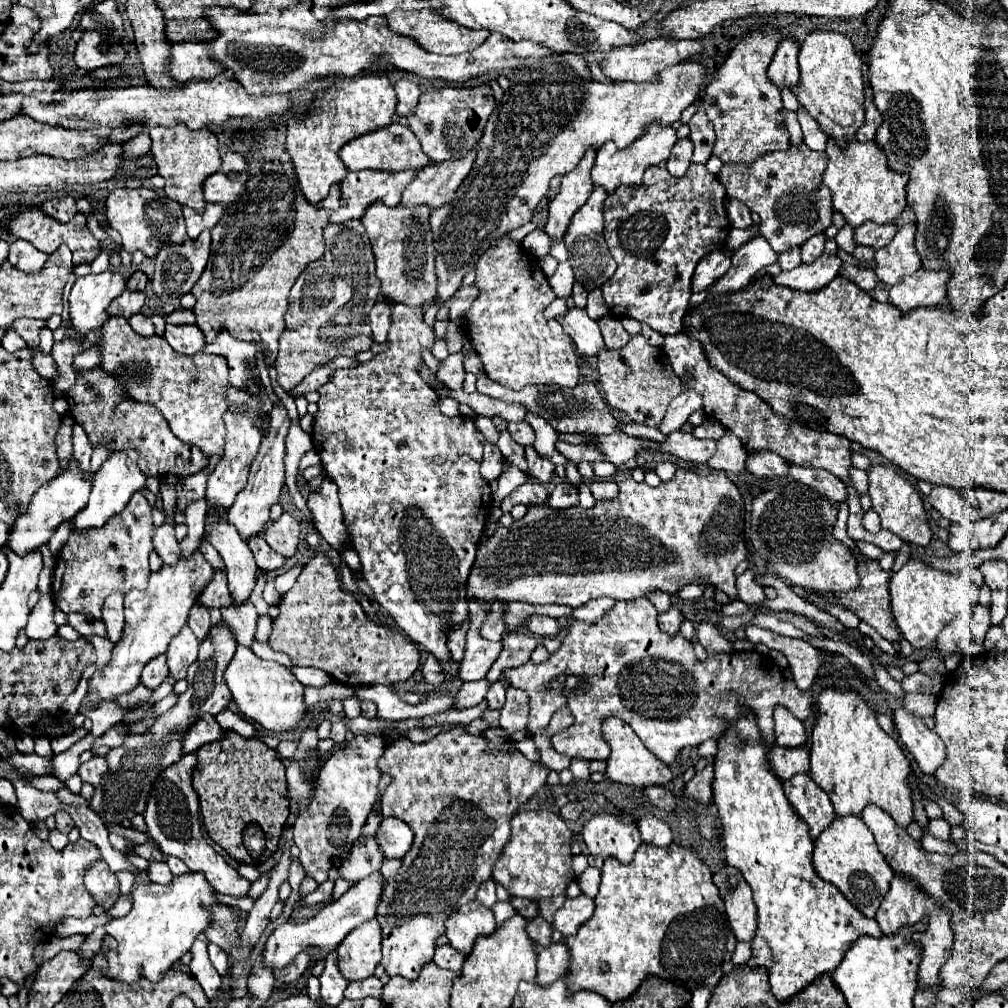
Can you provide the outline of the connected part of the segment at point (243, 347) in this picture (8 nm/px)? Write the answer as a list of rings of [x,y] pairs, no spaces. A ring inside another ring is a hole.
[[[220,329],[220,333],[216,335],[216,339],[212,343],[204,343],[202,351],[224,355],[226,361],[228,361],[228,367],[230,367],[230,383],[256,393],[256,389],[258,389],[258,371],[256,371],[256,365],[254,365],[256,363],[256,349],[254,349],[252,343],[240,341],[240,339],[232,337],[226,329]],[[248,363],[254,369],[252,377],[256,381],[252,381],[246,375],[246,365]]]

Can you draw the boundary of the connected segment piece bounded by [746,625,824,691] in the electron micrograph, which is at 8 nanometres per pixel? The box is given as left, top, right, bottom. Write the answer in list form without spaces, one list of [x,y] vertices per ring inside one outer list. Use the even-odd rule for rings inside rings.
[[[746,625],[746,639],[752,643],[762,643],[768,649],[776,649],[776,651],[784,653],[788,659],[790,671],[794,675],[796,687],[800,691],[806,691],[812,685],[812,681],[816,679],[816,671],[824,657],[808,641],[784,637],[770,629],[760,629],[754,625]]]

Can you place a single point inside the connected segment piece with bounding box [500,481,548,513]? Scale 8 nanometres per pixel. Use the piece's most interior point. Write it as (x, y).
(532, 493)

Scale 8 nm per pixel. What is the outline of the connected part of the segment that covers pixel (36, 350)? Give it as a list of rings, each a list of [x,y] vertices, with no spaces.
[[[32,347],[30,349],[34,355],[32,355],[32,363],[34,363],[34,369],[44,377],[44,379],[52,379],[54,375],[56,375],[56,363],[54,363],[54,359],[50,357],[50,355],[46,355],[46,353],[42,353],[42,349],[40,347]]]

